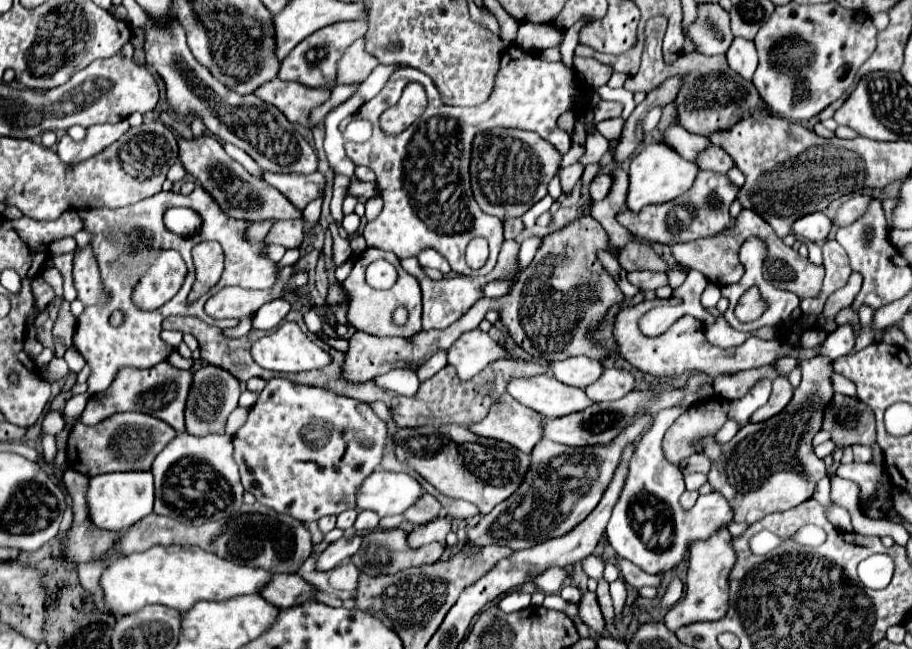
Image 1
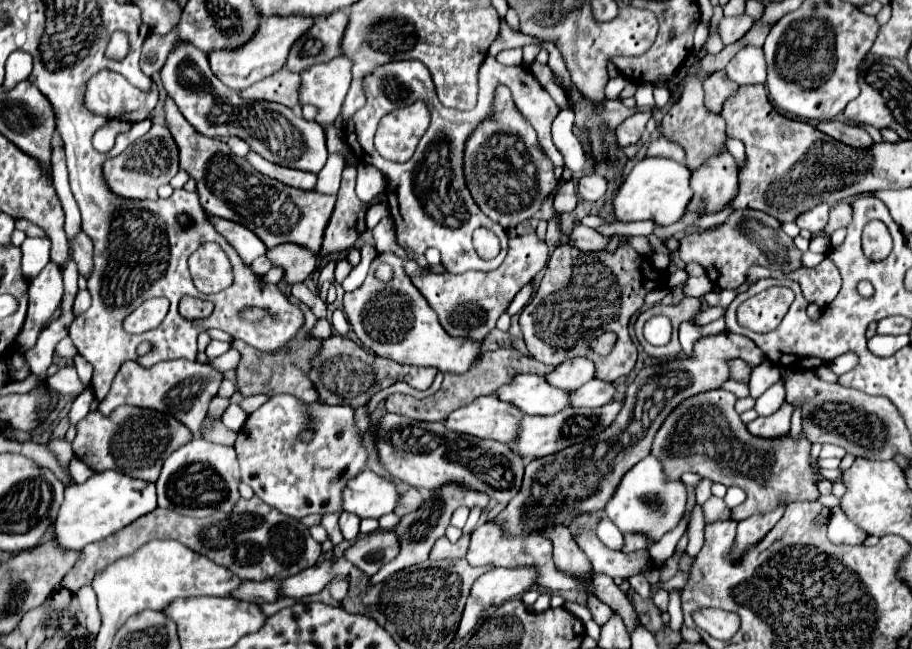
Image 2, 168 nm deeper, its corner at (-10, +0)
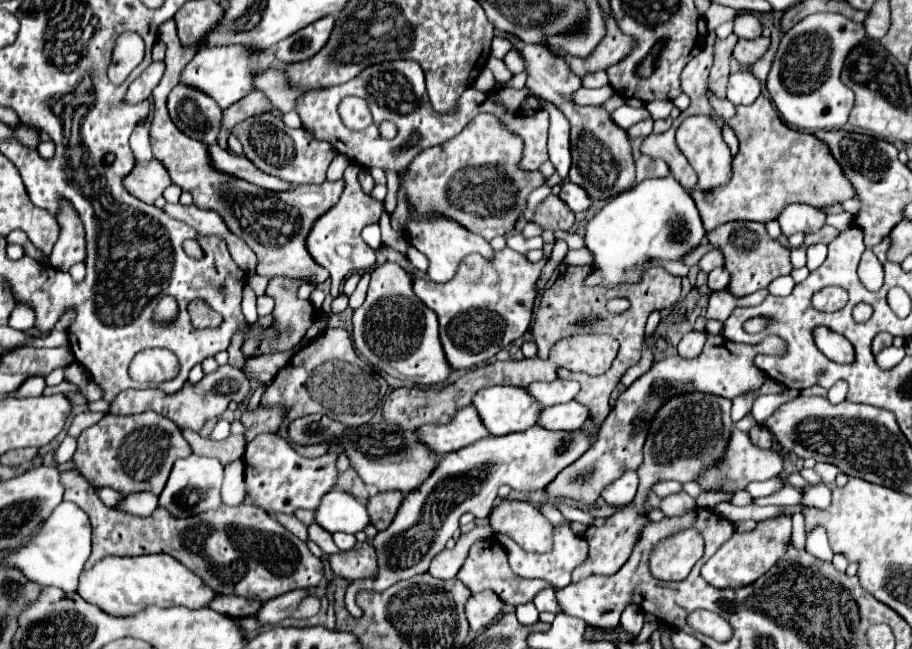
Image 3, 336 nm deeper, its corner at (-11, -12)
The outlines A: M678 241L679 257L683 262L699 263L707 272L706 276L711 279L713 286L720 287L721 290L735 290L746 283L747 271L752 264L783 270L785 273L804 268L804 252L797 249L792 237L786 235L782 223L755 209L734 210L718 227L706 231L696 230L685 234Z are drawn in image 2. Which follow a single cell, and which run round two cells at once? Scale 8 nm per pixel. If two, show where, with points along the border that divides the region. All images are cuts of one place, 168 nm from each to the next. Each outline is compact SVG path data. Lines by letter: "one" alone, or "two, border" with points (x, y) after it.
A: one

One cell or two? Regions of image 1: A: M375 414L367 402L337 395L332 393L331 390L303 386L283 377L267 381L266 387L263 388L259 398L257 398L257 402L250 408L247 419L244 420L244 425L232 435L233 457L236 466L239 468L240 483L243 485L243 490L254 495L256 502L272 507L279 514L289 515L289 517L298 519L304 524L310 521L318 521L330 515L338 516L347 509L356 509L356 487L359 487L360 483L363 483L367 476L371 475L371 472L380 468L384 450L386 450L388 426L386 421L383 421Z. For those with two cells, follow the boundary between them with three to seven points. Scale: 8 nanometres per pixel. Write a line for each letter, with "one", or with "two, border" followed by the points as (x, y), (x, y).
A: one

